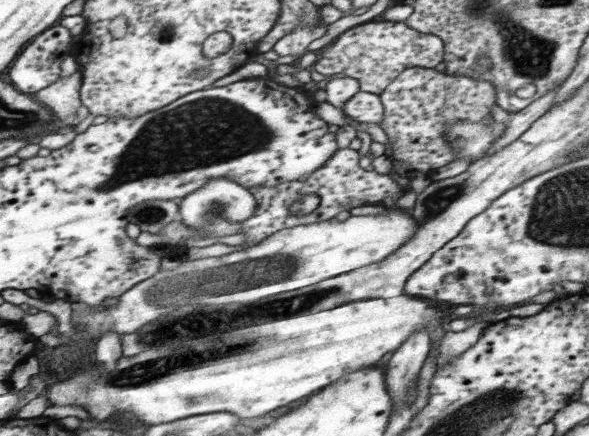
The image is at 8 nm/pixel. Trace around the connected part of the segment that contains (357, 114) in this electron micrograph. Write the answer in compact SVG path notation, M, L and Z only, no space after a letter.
M358 91L343 105L343 114L358 123L374 123L380 126L383 107L373 93Z

